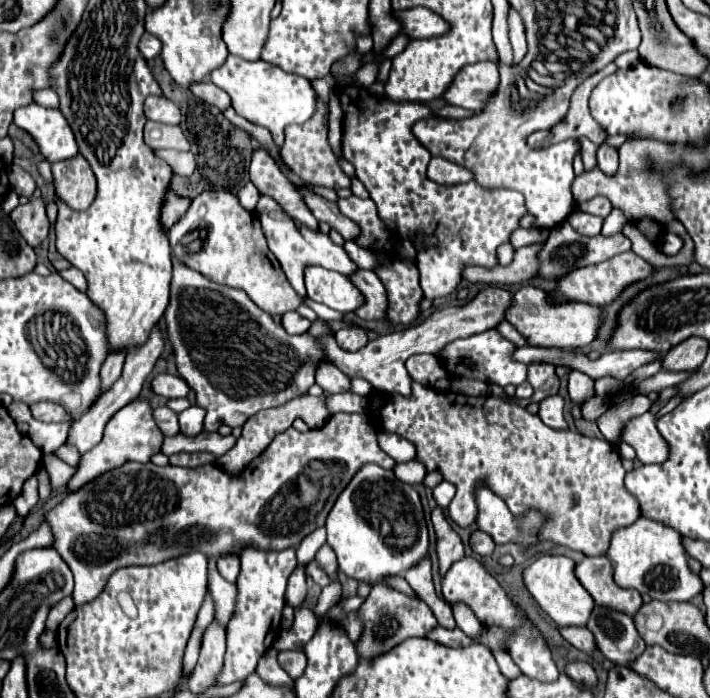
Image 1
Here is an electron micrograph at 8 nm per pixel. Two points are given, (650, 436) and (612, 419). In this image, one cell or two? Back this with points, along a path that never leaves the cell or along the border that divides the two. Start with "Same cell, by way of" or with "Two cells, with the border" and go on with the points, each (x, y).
Two cells, with the border (621, 442), (624, 427), (634, 417), (644, 415), (644, 413), (650, 410)

